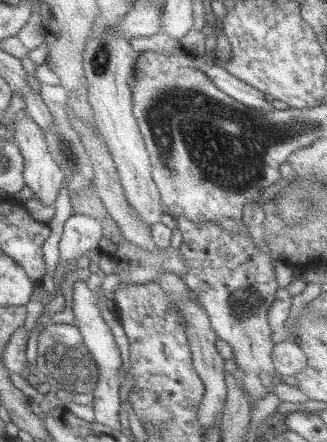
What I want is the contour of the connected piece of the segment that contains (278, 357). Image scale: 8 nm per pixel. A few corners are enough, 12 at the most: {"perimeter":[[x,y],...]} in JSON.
{"perimeter":[[293,341],[276,342],[269,357],[277,378],[306,365]]}

